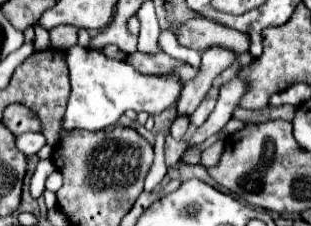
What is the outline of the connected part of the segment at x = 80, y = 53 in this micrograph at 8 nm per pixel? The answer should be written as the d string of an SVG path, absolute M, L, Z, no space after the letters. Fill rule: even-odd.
M79 45L65 51L69 77L71 77L71 97L67 103L67 111L61 119L63 129L89 129L99 131L117 123L117 119L133 109L147 111L151 115L161 113L173 101L177 101L181 87L175 77L157 77L157 75L141 75L131 65L121 61L105 59L99 51L83 49Z

